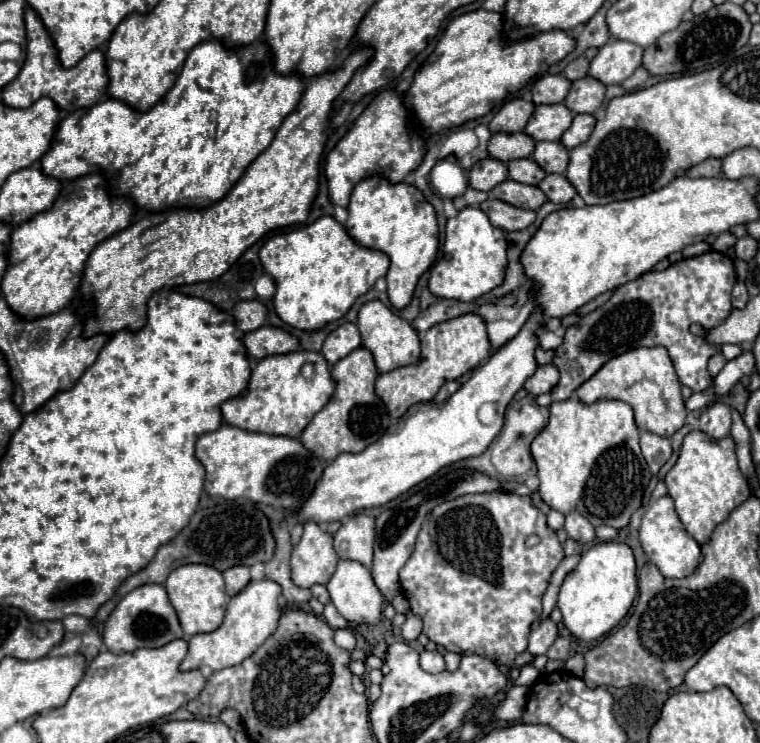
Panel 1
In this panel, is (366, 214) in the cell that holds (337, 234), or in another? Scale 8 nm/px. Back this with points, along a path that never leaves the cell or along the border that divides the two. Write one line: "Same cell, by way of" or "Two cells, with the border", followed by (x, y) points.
Two cells, with the border (345, 226), (349, 235), (357, 243), (360, 243), (363, 247), (378, 249), (389, 256), (390, 270), (387, 271), (385, 278)

